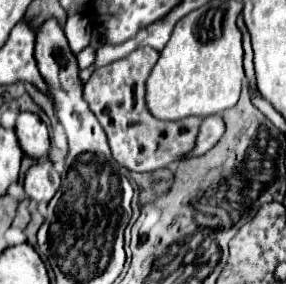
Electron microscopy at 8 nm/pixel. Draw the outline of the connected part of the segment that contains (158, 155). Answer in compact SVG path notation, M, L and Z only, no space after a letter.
M138 48L126 58L112 62L110 66L96 68L90 80L84 84L84 98L98 122L106 130L112 156L134 172L152 172L158 168L174 168L196 146L196 136L202 118L182 118L178 122L162 122L146 110L146 78L158 62L154 48Z

